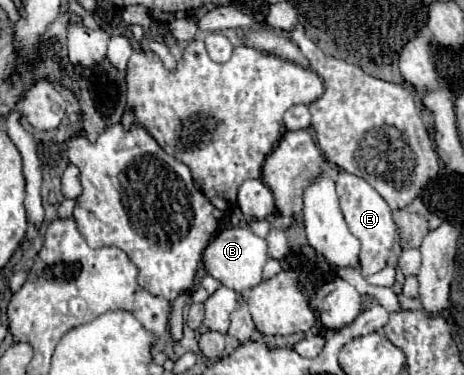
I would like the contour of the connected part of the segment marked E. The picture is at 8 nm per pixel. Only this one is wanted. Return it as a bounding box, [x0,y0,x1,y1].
[335,171,395,277]

